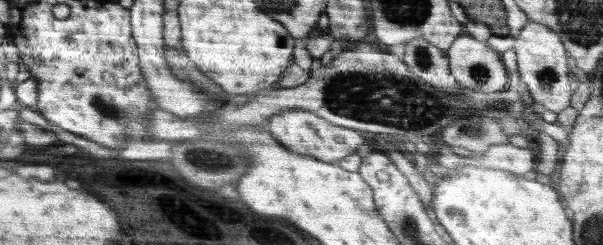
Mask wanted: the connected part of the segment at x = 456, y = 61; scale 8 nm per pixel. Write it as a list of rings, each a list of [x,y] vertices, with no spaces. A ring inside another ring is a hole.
[[[463,33],[444,53],[449,60],[450,72],[460,88],[484,94],[506,88],[508,78],[500,52],[492,50],[487,42],[480,42]]]

